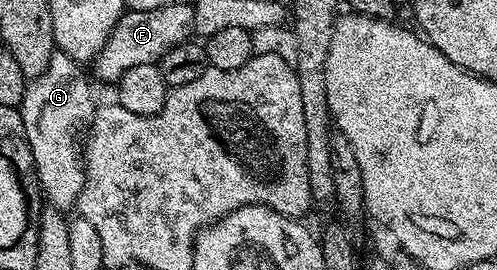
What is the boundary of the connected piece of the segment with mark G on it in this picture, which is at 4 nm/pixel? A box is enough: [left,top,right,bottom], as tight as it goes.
[19,50,95,212]

